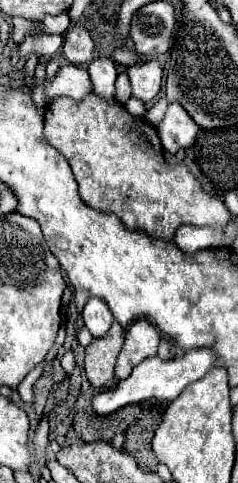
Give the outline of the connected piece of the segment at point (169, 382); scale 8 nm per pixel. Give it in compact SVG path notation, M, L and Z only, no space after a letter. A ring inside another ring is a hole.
M191 349L181 357L175 357L171 361L161 361L159 357L151 357L149 361L143 361L141 365L137 365L137 369L133 369L131 377L125 381L119 381L117 389L113 393L103 393L103 395L95 395L93 397L93 409L99 415L109 415L125 405L131 403L139 403L145 399L161 399L161 401L173 401L187 385L199 381L205 377L205 373L209 373L209 369L217 363L217 353L213 349Z

